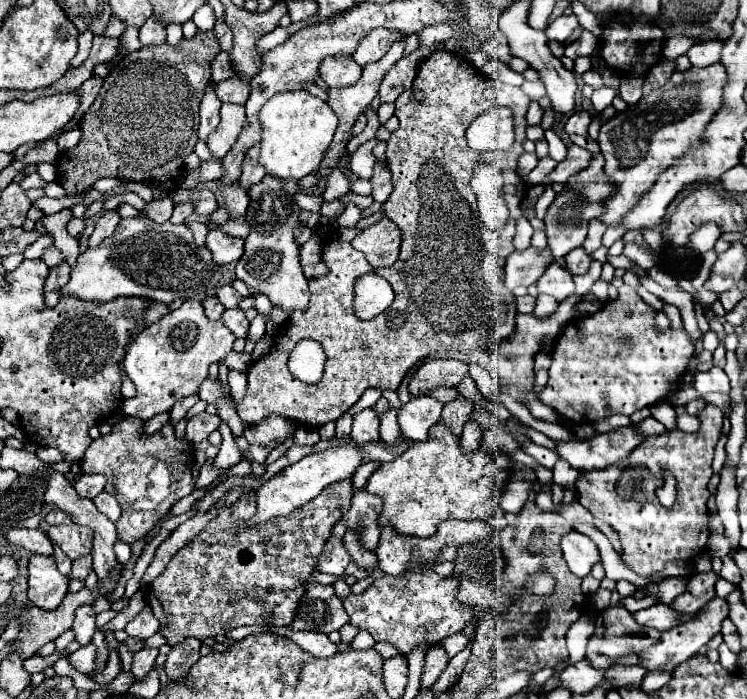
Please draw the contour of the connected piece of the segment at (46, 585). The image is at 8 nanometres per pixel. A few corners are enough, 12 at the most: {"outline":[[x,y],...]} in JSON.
{"outline":[[53,557],[29,559],[29,601],[53,611],[69,579]]}

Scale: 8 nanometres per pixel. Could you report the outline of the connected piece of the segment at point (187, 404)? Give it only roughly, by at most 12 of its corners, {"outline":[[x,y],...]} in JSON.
{"outline":[[199,395],[185,397],[169,411],[169,423],[177,425]]}

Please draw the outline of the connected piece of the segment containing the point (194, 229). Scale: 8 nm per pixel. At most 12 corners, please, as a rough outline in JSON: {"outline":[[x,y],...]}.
{"outline":[[201,221],[187,223],[199,247],[205,245],[207,225]]}

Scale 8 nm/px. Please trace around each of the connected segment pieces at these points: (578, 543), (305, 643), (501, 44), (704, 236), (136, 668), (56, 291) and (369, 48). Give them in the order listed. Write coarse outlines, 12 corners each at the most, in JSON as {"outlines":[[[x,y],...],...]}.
{"outlines":[[[571,531],[561,551],[569,571],[589,575],[599,561],[597,545]],[[271,627],[313,657],[331,657],[337,645],[317,631]],[[497,29],[491,39],[483,41],[483,51],[507,63],[512,59],[503,33]],[[703,225],[691,245],[703,255],[717,243],[717,225]],[[141,649],[133,655],[131,673],[141,681],[153,667],[159,651]],[[67,263],[51,269],[45,281],[45,305],[57,305],[69,281]],[[375,29],[353,59],[361,67],[379,61],[401,33]]]}

